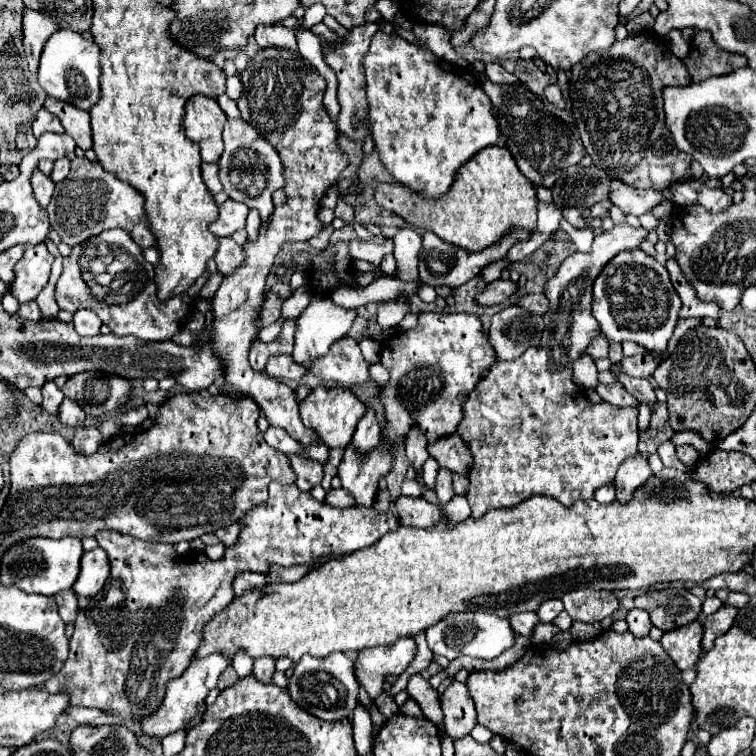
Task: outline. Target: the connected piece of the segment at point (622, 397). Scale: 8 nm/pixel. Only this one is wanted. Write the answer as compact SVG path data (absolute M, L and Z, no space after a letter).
M615 382L615 384L611 384L611 386L605 386L605 384L599 384L597 388L597 394L607 402L607 404L613 404L613 406L637 406L639 402L619 384L619 382Z

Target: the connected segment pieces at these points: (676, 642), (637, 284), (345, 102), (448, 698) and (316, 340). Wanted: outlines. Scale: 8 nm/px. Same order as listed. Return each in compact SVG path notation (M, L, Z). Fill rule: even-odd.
M695 620L683 628L675 628L675 632L665 632L661 638L661 646L681 670L689 670L701 656L701 640L703 624Z
M627 250L615 256L593 284L593 316L601 324L601 332L617 342L633 340L649 350L667 350L667 342L673 336L673 330L679 320L679 310L681 298L675 292L665 266L659 264L655 258L647 256L643 250Z
M371 22L371 24L365 24L365 26L359 26L359 28L353 28L351 30L351 36L347 36L347 42L337 46L335 52L329 52L325 54L325 62L329 64L329 68L335 72L337 80L339 80L339 104L341 104L341 112L339 112L339 120L337 120L337 128L339 128L339 134L341 136L347 136L349 140L353 142L361 142L367 132L363 132L363 128L355 128L355 124L351 124L353 118L359 116L359 112L363 112L363 108L367 108L367 94L365 94L365 84L363 84L363 56L367 54L367 48L369 48L369 42L373 38L375 32L379 32L381 26L377 22Z
M453 680L445 694L441 694L441 706L445 714L445 734L449 738L459 740L459 736L467 736L477 724L475 706L465 684Z
M315 294L311 298L309 306L297 316L297 332L295 332L295 340L293 340L293 358L295 358L295 362L307 366L307 364L311 364L313 358L327 354L327 350L333 342L347 336L347 332L351 330L355 318L357 318L357 310L341 308L329 296Z

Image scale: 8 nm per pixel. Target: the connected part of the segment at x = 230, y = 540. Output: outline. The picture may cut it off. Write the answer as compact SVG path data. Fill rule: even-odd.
M237 522L237 524L231 524L229 528L223 528L223 530L215 532L215 536L217 536L225 546L231 546L231 544L235 544L235 540L239 538L241 528L243 528L243 526Z

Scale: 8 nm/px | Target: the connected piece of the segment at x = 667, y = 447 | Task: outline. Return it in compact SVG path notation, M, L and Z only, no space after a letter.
M671 440L661 442L657 452L659 452L659 456L661 456L661 460L663 460L665 466L671 466L671 468L679 468L679 470L683 470L683 464L677 460L677 456L675 456L675 444L673 444Z

